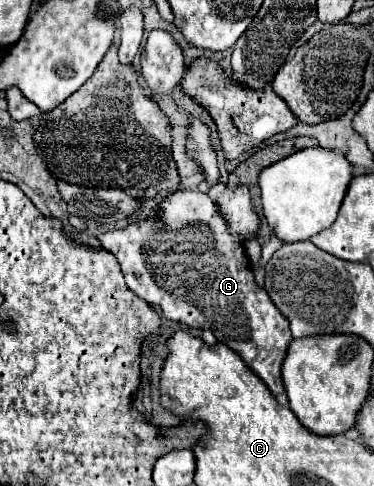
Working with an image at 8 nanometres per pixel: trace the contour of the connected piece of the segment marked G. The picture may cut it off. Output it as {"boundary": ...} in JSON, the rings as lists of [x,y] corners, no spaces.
{"boundary":[[[175,191],[161,199],[161,205],[157,209],[161,211],[139,225],[129,225],[125,229],[115,229],[99,235],[101,245],[117,257],[127,287],[143,301],[157,305],[169,321],[181,321],[193,329],[211,329],[217,341],[237,351],[243,361],[267,383],[277,403],[287,405],[281,365],[293,339],[289,331],[289,321],[277,311],[267,291],[255,283],[249,259],[243,251],[243,243],[237,237],[229,235],[227,223],[223,221],[215,201],[207,193]]]}

